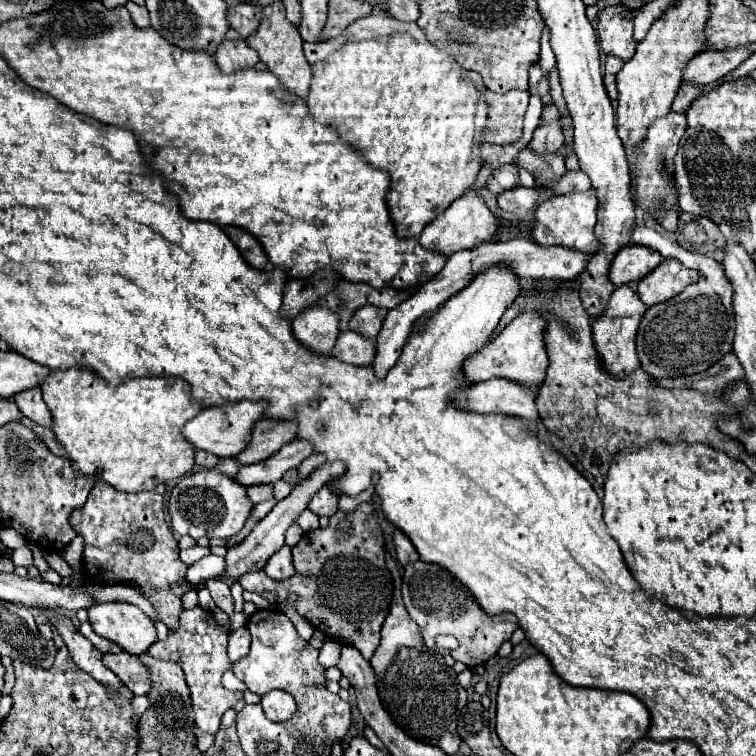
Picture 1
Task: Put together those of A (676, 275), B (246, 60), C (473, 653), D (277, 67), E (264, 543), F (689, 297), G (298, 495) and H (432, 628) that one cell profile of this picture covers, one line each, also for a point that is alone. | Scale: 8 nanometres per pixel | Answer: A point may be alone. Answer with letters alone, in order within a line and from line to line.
A
B
C H
D
E G
F

